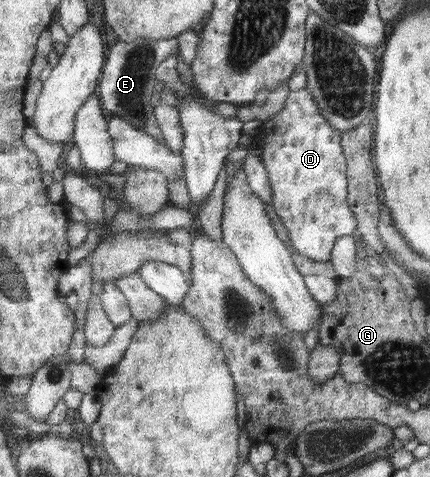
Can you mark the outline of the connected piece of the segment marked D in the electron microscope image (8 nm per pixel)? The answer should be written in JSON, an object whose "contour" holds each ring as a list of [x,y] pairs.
{"contour":[[[305,88],[290,92],[283,108],[269,121],[262,122],[256,131],[256,136],[263,138],[257,139],[255,144],[259,144],[264,150],[261,158],[269,171],[274,210],[280,216],[294,248],[315,262],[331,261],[336,240],[347,235],[351,236],[358,230],[355,213],[348,201],[348,160],[342,144],[342,132],[321,115],[313,94]]]}

